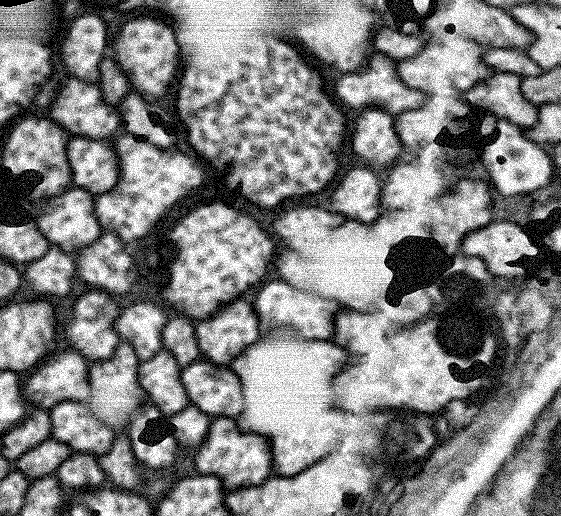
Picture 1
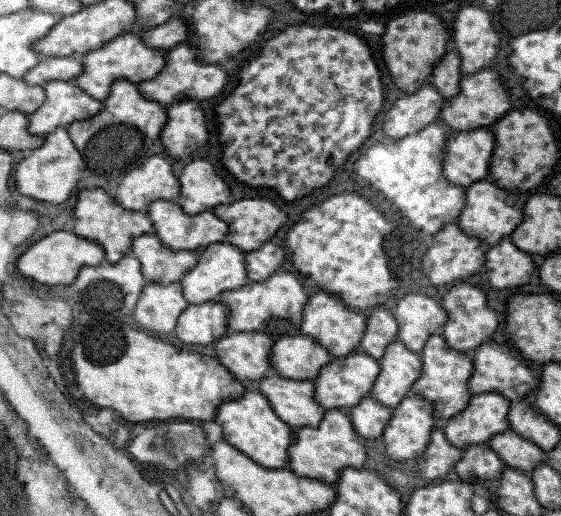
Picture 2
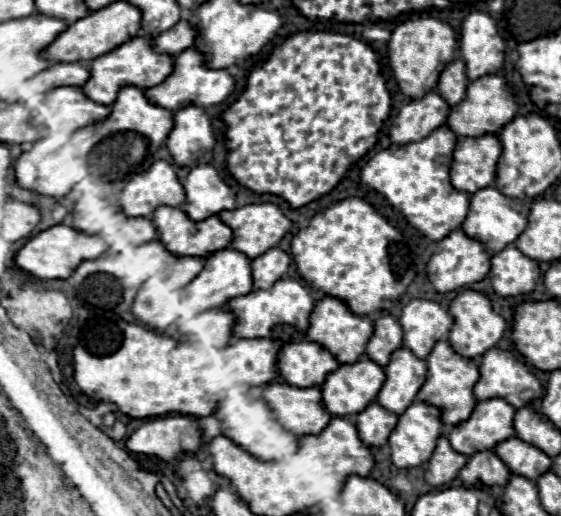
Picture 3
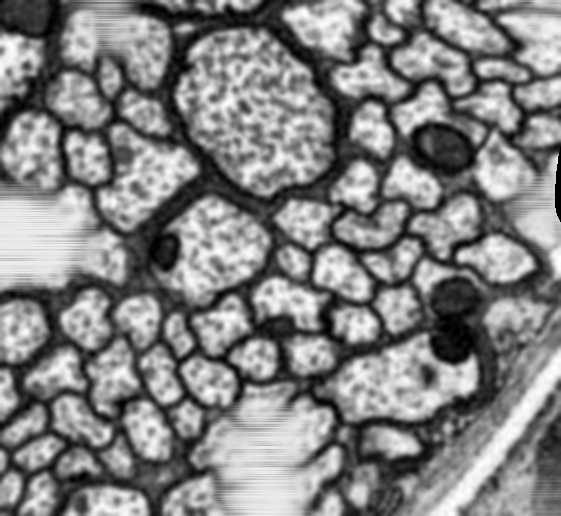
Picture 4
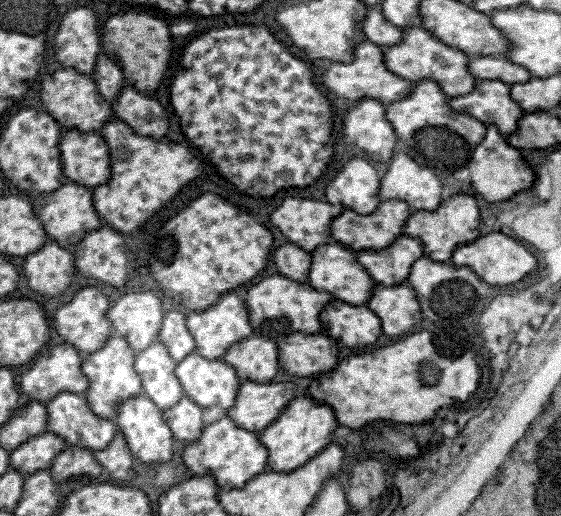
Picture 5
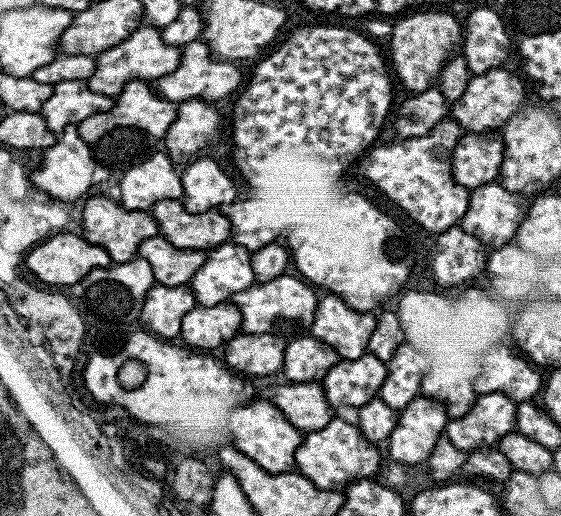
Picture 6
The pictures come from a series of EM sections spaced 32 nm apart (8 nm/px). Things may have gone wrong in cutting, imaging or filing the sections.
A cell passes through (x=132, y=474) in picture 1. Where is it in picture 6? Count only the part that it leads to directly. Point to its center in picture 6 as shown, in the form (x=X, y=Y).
(x=443, y=459)

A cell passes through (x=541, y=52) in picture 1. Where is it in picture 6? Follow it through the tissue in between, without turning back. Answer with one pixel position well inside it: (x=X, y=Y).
(x=27, y=39)

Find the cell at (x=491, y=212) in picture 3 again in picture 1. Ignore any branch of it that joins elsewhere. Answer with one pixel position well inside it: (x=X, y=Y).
(x=69, y=221)

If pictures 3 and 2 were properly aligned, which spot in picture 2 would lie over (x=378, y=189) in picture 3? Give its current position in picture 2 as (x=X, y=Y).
(x=374, y=183)

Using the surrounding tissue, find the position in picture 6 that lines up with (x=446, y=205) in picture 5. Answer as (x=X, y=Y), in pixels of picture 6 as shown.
(x=114, y=205)

